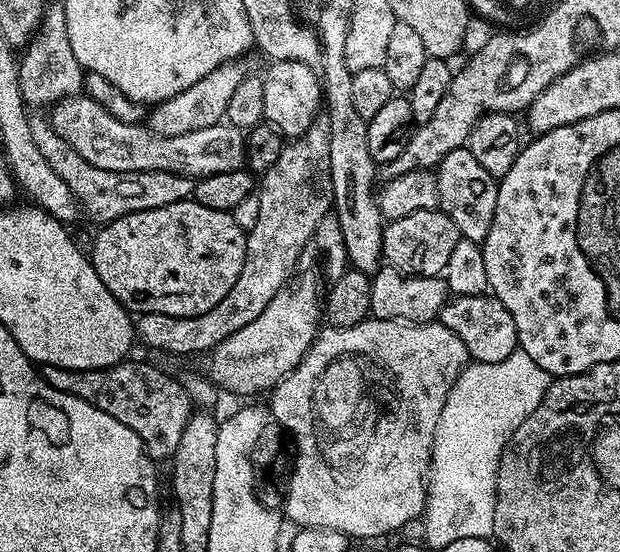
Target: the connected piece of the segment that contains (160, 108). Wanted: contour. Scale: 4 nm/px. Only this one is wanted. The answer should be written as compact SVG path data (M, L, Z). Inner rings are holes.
M253 55L237 57L234 61L224 61L210 75L198 79L194 87L186 87L178 95L165 101L157 101L146 113L146 126L154 135L186 135L186 131L202 131L202 127L221 124L226 118L226 107L230 107L230 95L234 95L238 83L247 77L259 74L262 64Z

